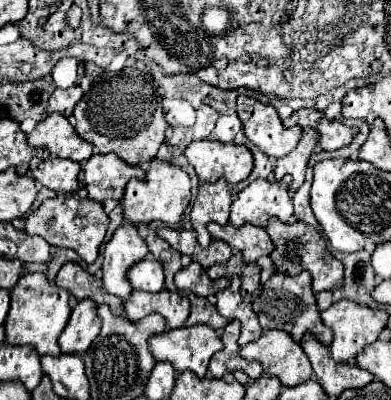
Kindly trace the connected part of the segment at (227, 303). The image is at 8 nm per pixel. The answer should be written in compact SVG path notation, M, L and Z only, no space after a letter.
M232 277L232 283L228 289L216 293L216 309L226 319L236 319L242 325L238 345L244 347L252 341L256 341L262 335L262 329L258 325L258 317L252 311L252 307L240 297L240 279Z

